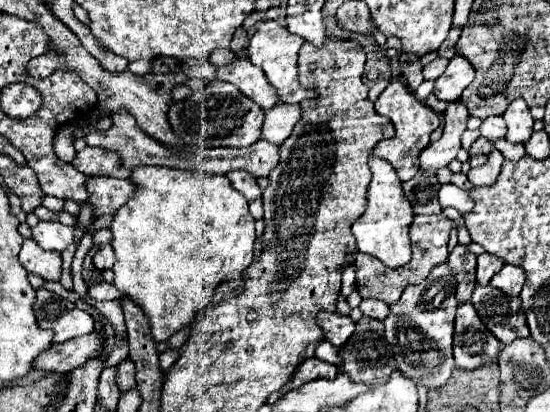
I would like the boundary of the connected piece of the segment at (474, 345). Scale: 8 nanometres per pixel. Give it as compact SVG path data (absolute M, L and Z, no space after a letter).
M459 304L453 334L455 364L461 368L477 368L487 358L495 358L499 354L499 344L501 342L497 342L497 338L489 334L489 330L477 316L473 304Z

